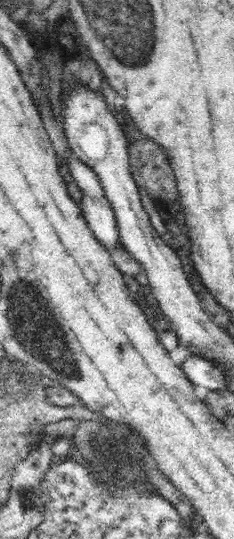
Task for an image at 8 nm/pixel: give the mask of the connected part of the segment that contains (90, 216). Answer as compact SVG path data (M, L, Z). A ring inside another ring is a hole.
M69 154L69 158L65 158L65 164L67 164L73 180L77 182L77 188L83 194L79 208L83 212L83 218L85 218L89 230L93 232L95 240L99 240L111 252L115 242L119 242L119 230L117 230L117 222L115 222L115 212L111 210L111 204L105 198L99 176L93 172L91 166L87 166L83 160L75 158L73 154Z

